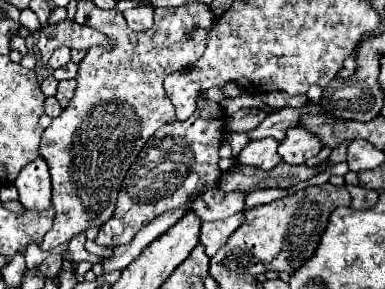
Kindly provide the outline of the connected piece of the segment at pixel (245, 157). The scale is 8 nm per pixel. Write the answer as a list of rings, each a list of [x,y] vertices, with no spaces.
[[[271,138],[251,140],[243,148],[239,162],[249,164],[249,166],[257,166],[263,170],[271,170],[281,162],[281,156],[277,154],[277,146],[279,146],[279,140],[271,140]]]

